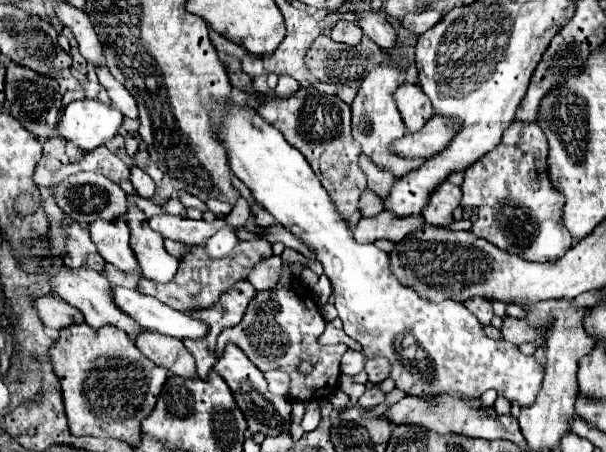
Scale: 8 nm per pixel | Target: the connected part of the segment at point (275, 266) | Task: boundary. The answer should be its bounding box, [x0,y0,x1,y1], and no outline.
[248,254,282,290]

